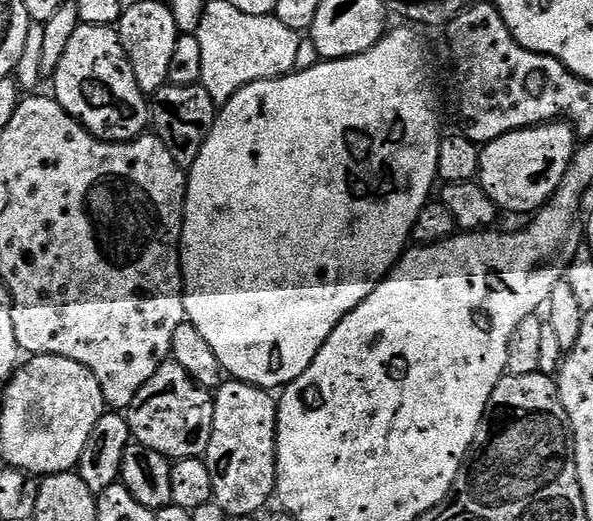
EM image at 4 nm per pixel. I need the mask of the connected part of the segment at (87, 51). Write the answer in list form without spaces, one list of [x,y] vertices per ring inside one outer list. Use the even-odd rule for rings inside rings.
[[[101,25],[77,26],[67,43],[63,57],[51,76],[53,82],[52,96],[64,107],[73,118],[94,137],[102,141],[133,141],[142,136],[150,128],[149,101],[147,94],[139,87],[135,79],[135,71],[131,71],[131,63],[121,46],[121,40],[116,28]]]

